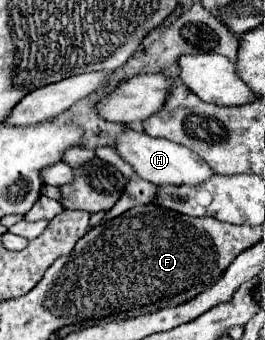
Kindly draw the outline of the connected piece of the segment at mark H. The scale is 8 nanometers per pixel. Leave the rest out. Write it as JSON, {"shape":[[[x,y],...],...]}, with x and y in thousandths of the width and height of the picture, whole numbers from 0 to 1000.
{"shape":[[[487,371],[487,388],[457,388],[457,400],[442,400],[434,441],[509,500],[517,518],[532,518],[540,529],[562,529],[577,541],[721,541],[721,547],[743,547],[766,529],[781,529],[781,518],[804,518],[804,500],[774,482],[774,471],[758,471],[713,435],[660,424],[645,412],[623,412],[623,406],[570,406],[540,382],[517,382],[494,371]]]}

